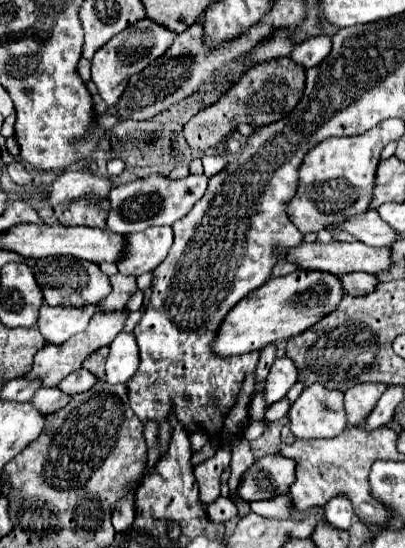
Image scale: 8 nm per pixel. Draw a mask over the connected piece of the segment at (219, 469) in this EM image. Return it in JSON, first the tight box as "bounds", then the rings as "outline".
{"bounds":[195,447,231,505],"outline":[[[223,447],[217,453],[195,467],[195,479],[199,487],[200,502],[208,505],[220,496],[220,476],[231,461],[231,449]]]}

